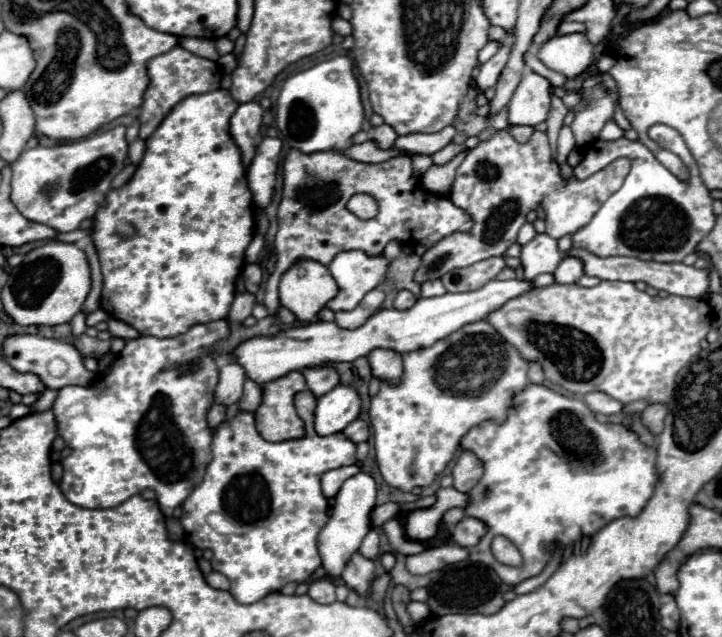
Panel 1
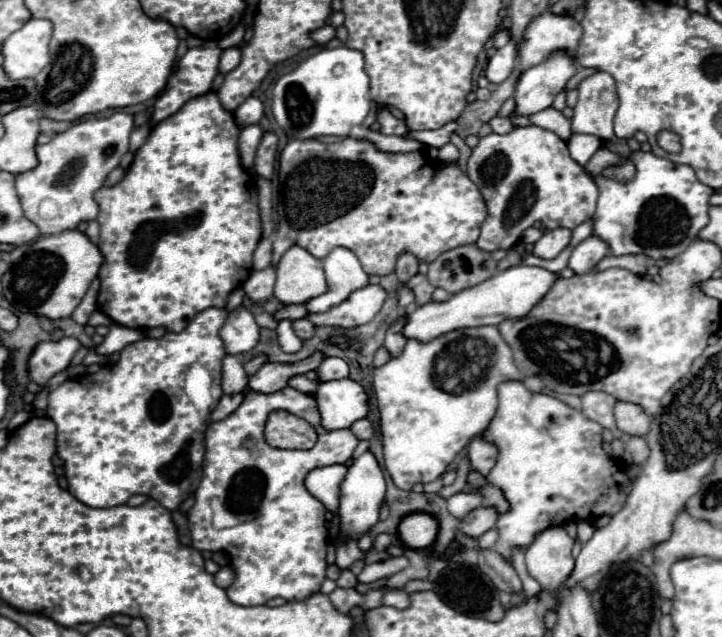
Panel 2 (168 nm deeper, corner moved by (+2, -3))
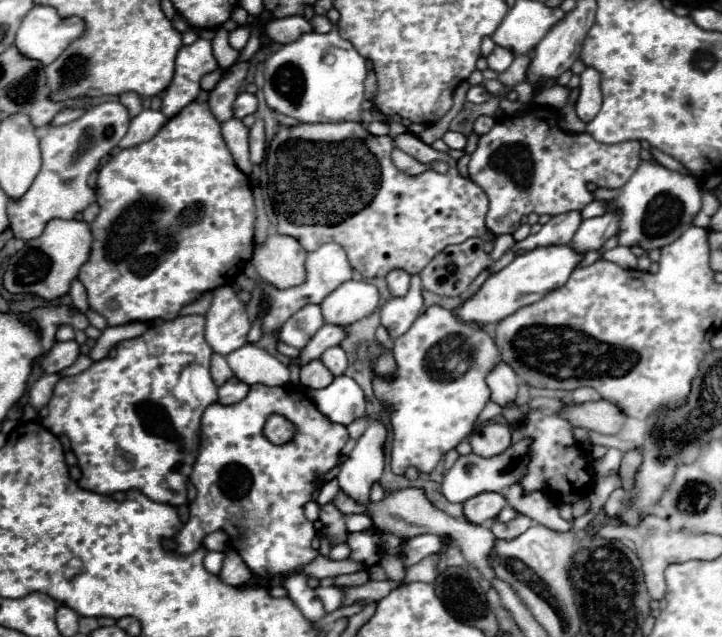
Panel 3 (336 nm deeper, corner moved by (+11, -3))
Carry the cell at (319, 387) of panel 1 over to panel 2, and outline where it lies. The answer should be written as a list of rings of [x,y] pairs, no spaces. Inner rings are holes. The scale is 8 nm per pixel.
[[[328,357],[324,363],[316,369],[320,381],[332,381],[332,379],[344,379],[348,377],[348,363],[340,357]]]

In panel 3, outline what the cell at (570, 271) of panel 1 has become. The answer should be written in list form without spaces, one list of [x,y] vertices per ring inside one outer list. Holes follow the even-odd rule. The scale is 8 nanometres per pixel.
[[[607,211],[601,217],[593,217],[581,223],[581,227],[577,229],[577,233],[573,235],[573,249],[581,249],[581,253],[589,253],[589,251],[599,251],[603,249],[603,243],[617,235],[617,227],[619,227],[619,217],[613,211]]]

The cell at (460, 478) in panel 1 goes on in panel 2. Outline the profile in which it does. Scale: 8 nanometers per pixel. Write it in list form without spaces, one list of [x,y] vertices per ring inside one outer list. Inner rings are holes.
[[[474,437],[474,441],[468,445],[468,457],[470,457],[470,467],[472,469],[482,469],[482,473],[490,473],[490,469],[496,463],[498,449],[494,443],[488,443],[482,437]]]

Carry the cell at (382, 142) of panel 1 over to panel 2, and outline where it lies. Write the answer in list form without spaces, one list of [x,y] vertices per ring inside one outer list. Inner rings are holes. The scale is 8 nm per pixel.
[[[378,105],[378,123],[380,123],[380,131],[384,133],[384,135],[406,135],[406,133],[410,133],[410,129],[408,129],[408,125],[404,123],[404,121],[400,121],[400,119],[396,119],[390,111],[388,111],[388,107],[384,107],[384,105]]]

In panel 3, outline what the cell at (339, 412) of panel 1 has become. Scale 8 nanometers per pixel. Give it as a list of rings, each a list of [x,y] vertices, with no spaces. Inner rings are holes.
[[[347,375],[335,377],[331,385],[309,391],[311,401],[331,421],[339,425],[351,425],[365,415],[365,397],[361,387]]]

